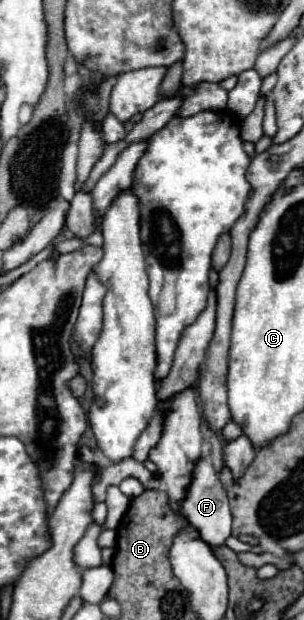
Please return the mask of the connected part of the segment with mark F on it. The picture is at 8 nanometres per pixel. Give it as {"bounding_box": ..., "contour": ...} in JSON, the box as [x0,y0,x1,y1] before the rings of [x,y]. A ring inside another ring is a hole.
{"bounding_box":[179,455,231,545],"contour":[[[201,455],[195,461],[195,469],[193,469],[193,477],[189,487],[185,489],[183,499],[179,501],[179,513],[181,517],[185,517],[201,535],[201,539],[209,545],[223,545],[225,539],[231,535],[231,511],[229,511],[229,501],[227,501],[227,493],[213,469],[213,465]]]}

